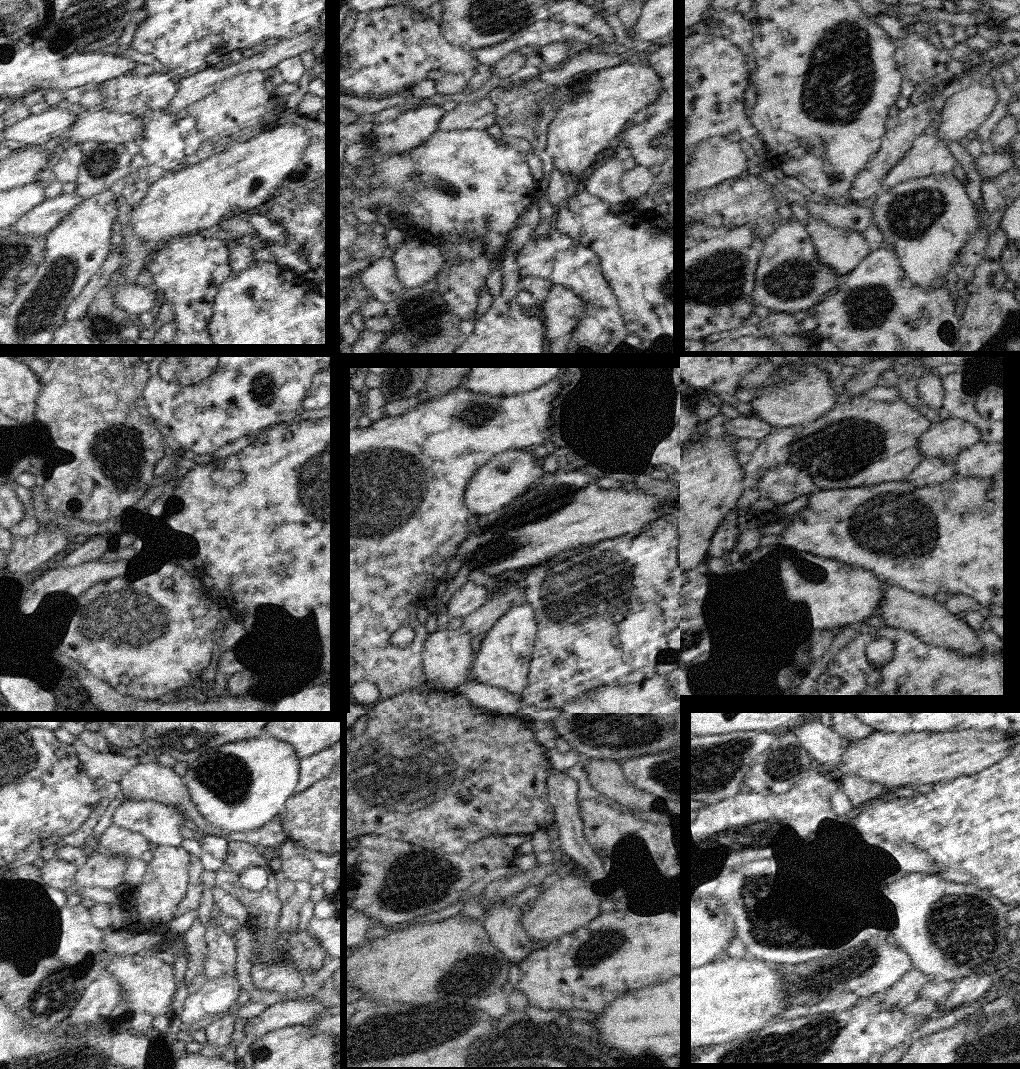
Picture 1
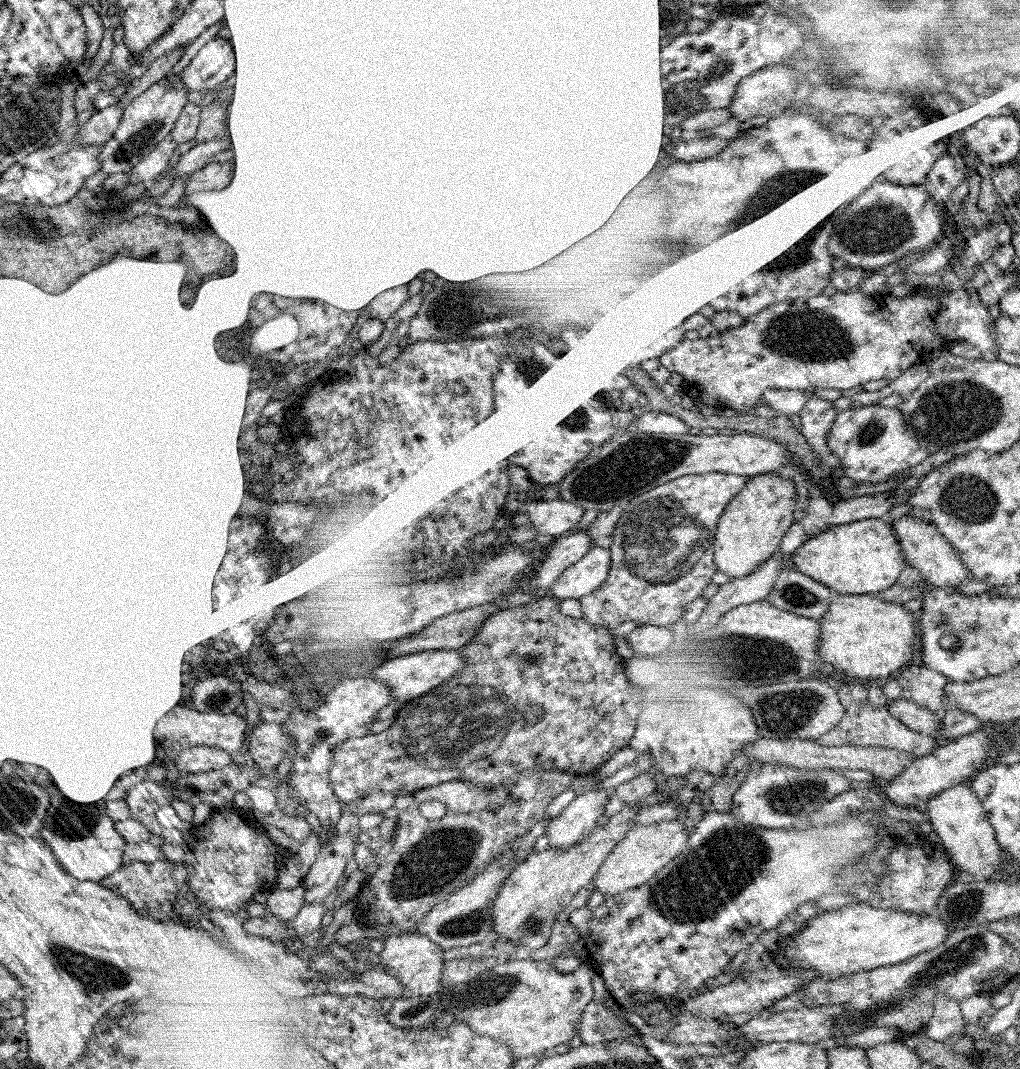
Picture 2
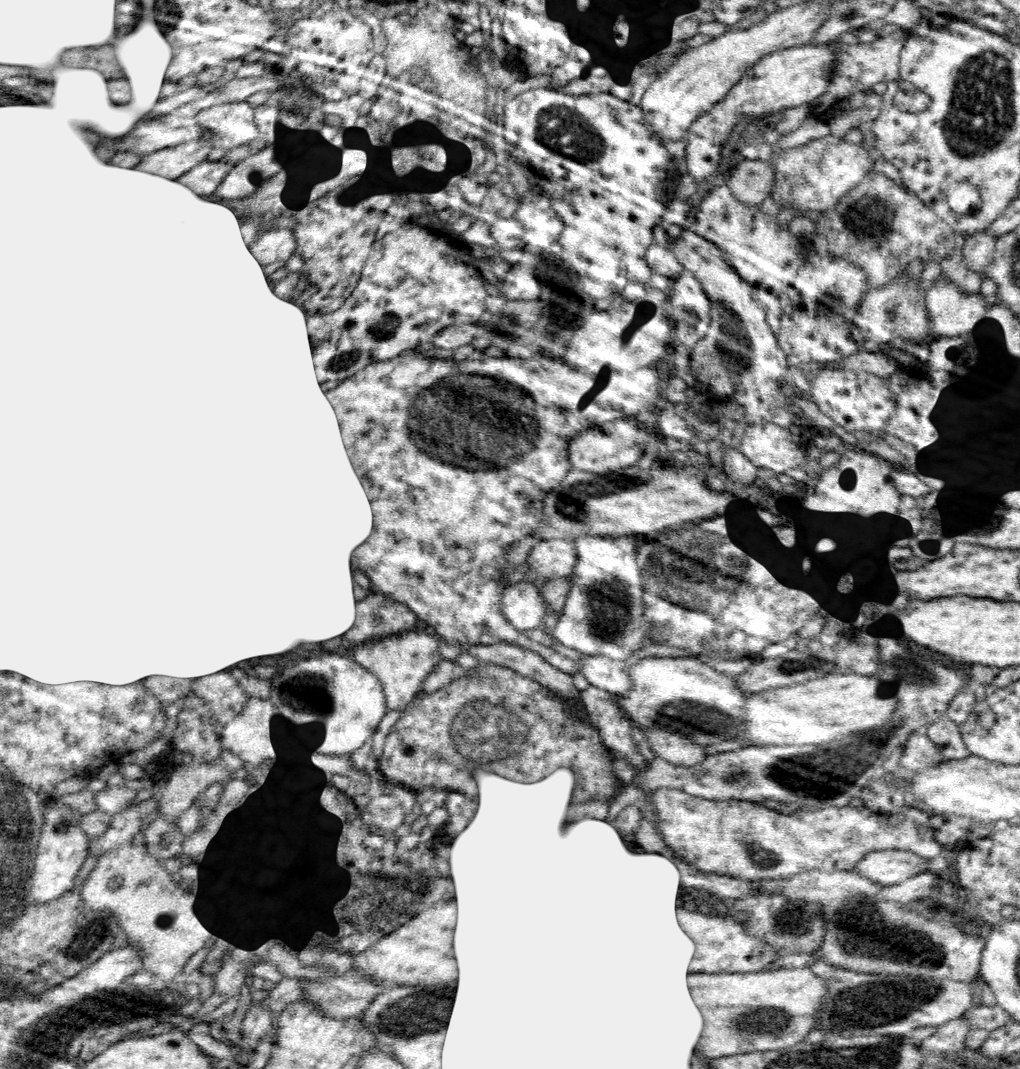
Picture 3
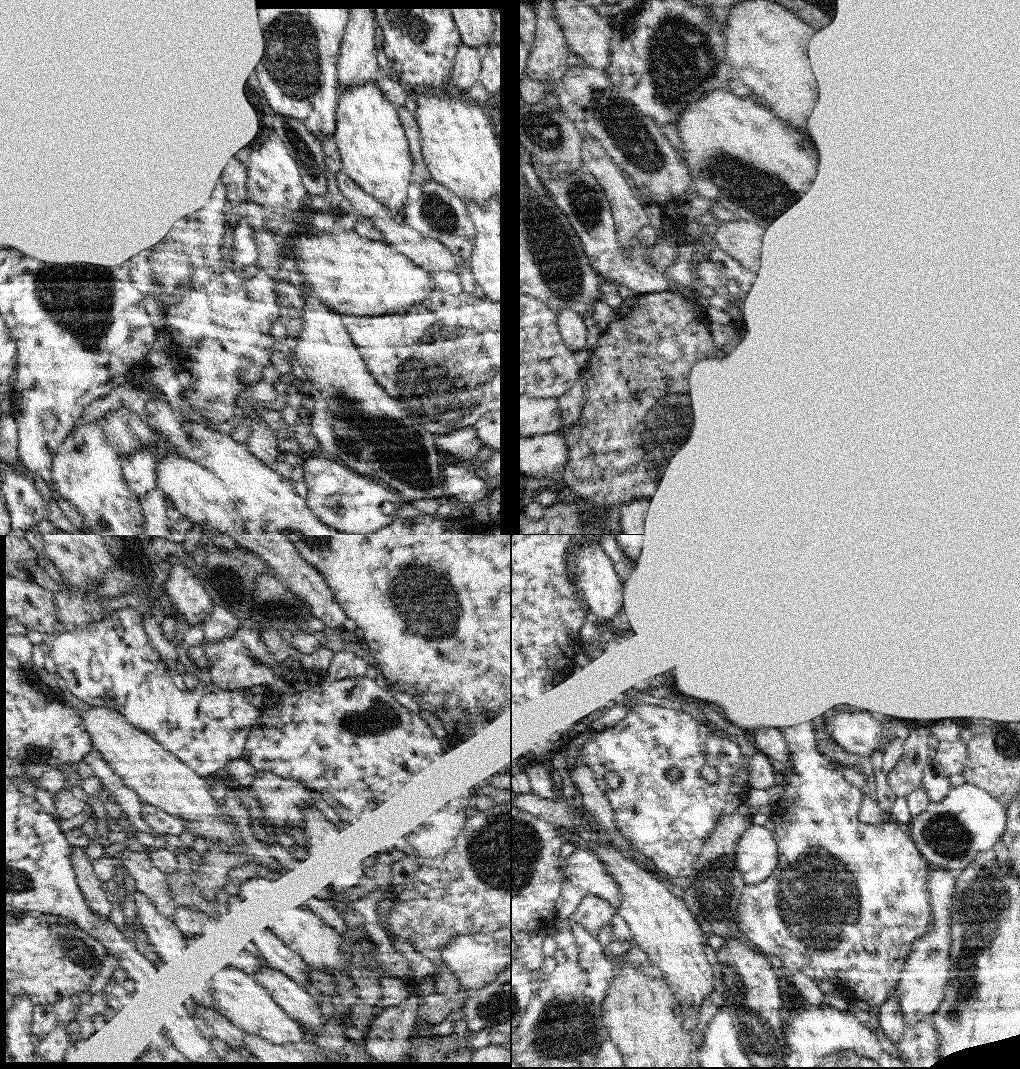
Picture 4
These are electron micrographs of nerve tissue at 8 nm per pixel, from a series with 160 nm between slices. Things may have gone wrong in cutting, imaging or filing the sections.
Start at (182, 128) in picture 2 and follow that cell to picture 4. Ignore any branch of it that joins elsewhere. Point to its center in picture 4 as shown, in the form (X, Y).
(192, 921)

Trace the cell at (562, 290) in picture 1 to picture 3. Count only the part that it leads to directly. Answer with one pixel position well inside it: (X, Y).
(691, 311)

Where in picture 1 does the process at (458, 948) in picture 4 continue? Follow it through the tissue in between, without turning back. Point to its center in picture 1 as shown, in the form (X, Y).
(14, 388)

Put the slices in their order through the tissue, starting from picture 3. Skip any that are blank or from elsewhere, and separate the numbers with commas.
3, 1, 4, 2

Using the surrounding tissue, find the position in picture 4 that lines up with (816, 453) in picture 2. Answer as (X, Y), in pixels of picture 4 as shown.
(292, 224)

